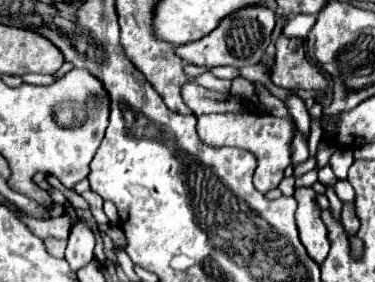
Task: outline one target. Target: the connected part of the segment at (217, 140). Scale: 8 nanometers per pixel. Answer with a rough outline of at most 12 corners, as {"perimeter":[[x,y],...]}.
{"perimeter":[[253,111],[203,115],[197,135],[211,147],[247,149],[253,185],[275,189],[291,163],[289,117]]}

